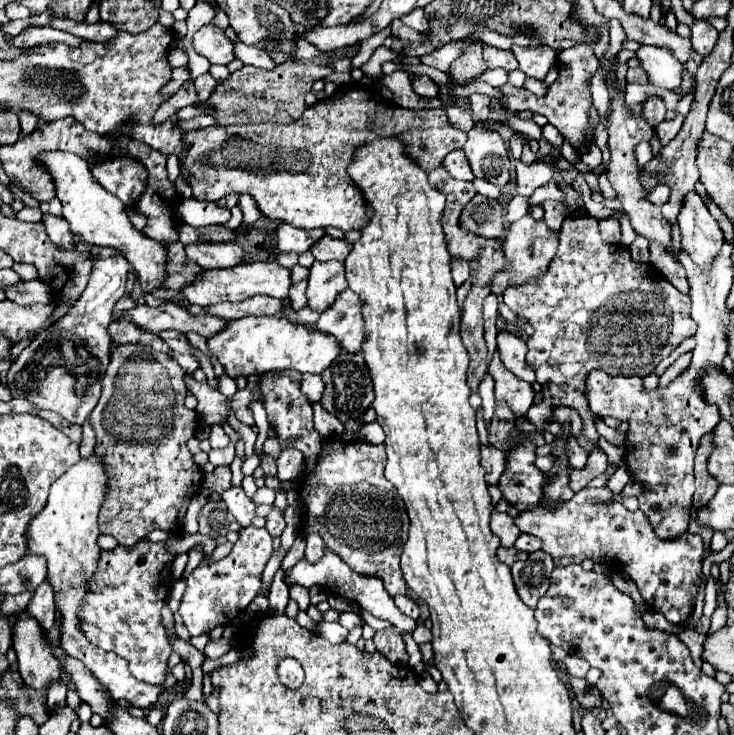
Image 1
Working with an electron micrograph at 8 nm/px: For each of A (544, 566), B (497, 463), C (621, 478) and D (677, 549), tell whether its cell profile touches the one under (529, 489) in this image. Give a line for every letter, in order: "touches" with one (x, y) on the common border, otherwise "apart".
A: apart
B: touches (503, 469)
C: apart
D: touches (531, 509)

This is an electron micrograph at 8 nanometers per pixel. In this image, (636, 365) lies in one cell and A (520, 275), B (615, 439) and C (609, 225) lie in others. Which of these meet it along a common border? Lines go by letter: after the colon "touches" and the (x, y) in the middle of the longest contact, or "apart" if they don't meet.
A: touches (545, 271)
B: touches (596, 429)
C: touches (610, 242)

